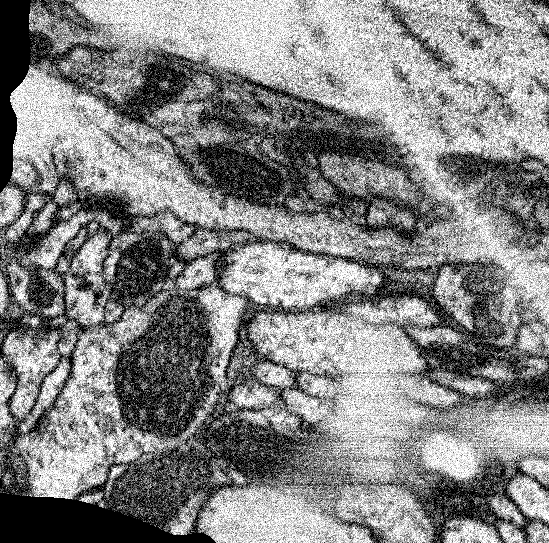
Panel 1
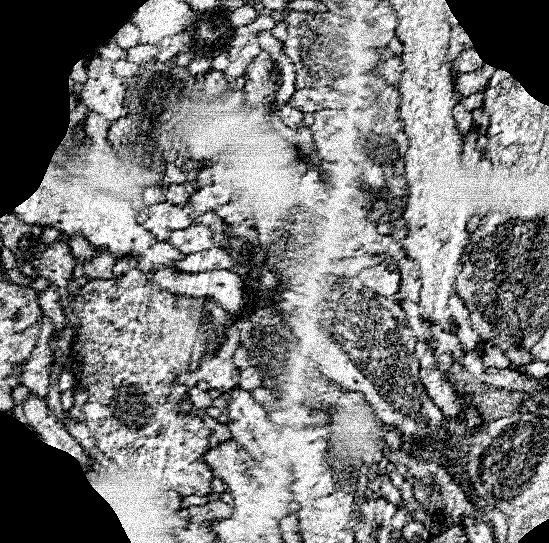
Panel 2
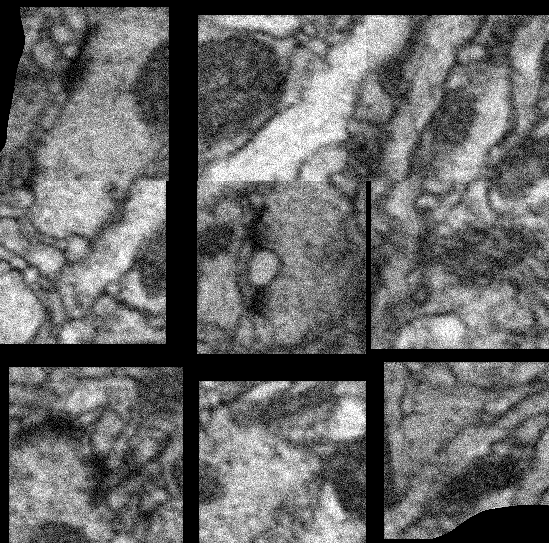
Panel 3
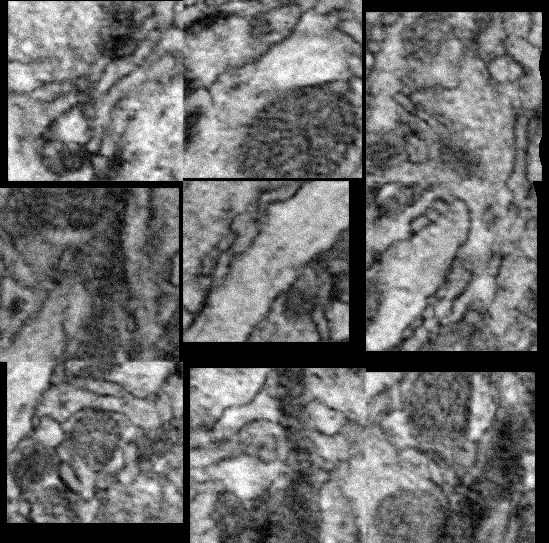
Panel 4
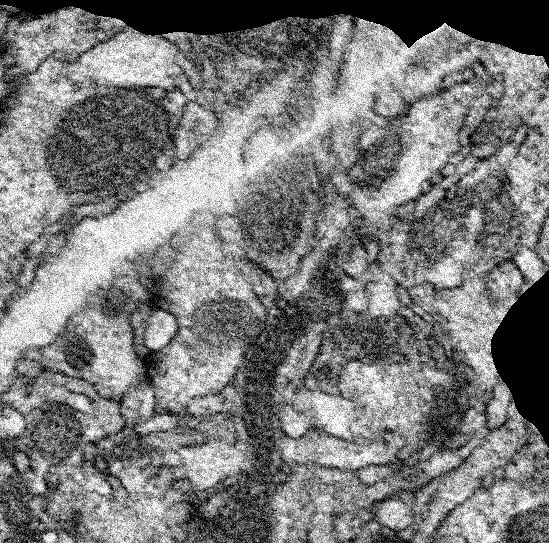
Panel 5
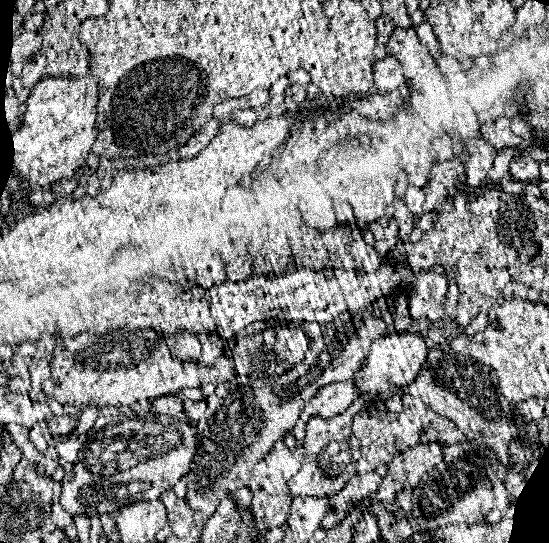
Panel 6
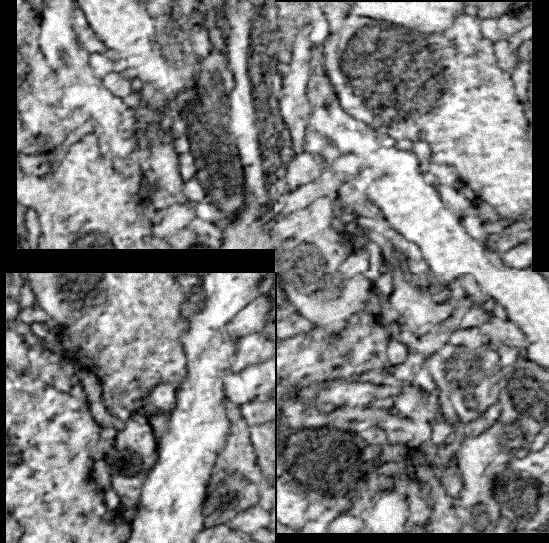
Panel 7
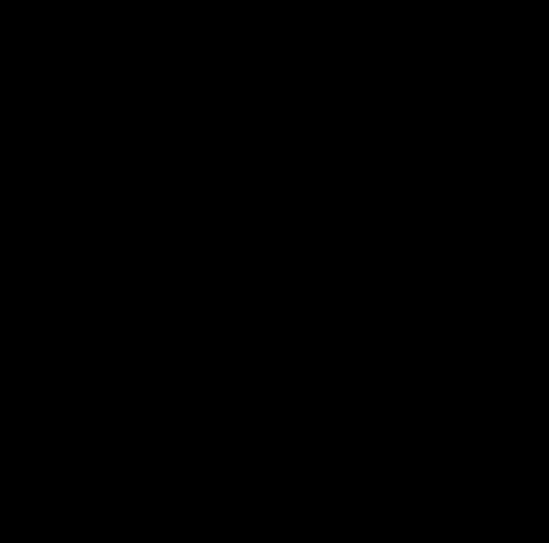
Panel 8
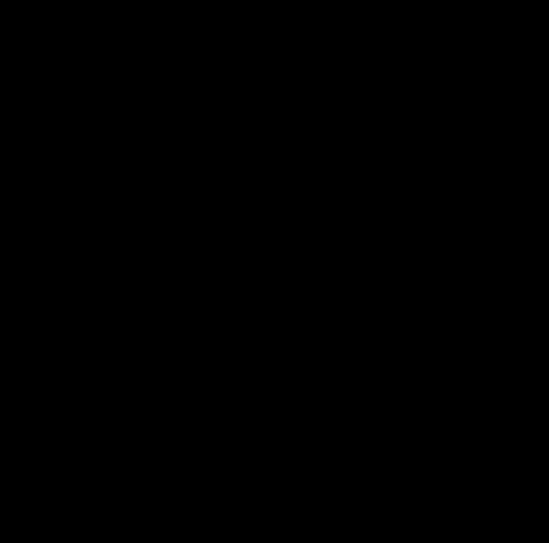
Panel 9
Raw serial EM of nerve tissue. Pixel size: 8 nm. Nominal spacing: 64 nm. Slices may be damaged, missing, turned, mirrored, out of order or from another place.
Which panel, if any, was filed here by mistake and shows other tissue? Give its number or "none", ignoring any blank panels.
1

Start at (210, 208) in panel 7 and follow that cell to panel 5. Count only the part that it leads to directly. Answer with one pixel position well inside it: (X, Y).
(355, 303)

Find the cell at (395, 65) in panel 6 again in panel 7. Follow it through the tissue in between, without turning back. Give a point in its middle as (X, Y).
(522, 256)

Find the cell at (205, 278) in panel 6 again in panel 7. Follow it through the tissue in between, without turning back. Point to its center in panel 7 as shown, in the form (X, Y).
(302, 169)

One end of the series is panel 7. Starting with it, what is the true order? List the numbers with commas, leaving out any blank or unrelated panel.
7, 2, 4, 5, 3, 6

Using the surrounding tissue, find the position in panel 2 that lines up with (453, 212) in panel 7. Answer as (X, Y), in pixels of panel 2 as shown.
(457, 139)

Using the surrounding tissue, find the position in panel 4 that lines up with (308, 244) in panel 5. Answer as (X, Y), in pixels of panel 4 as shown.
(480, 425)

